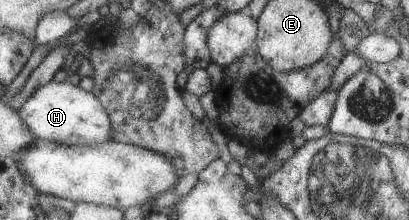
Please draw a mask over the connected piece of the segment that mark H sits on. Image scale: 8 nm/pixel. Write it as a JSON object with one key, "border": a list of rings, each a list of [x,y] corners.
{"border":[[[51,80],[33,89],[33,93],[21,103],[16,112],[34,138],[55,141],[63,145],[97,145],[109,140],[111,133],[109,117],[92,92],[87,92],[67,80],[64,82]]]}

